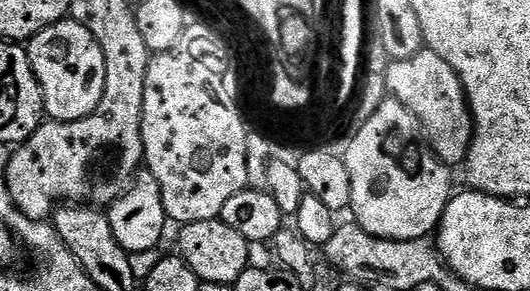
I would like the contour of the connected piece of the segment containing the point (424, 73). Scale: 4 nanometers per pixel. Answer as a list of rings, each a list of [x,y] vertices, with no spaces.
[[[423,48],[407,60],[390,61],[386,72],[388,93],[417,117],[433,153],[450,168],[464,163],[473,142],[473,114],[457,71],[444,54],[438,54],[433,48]]]

